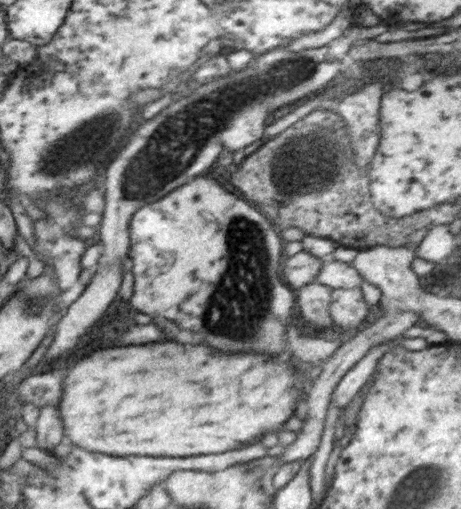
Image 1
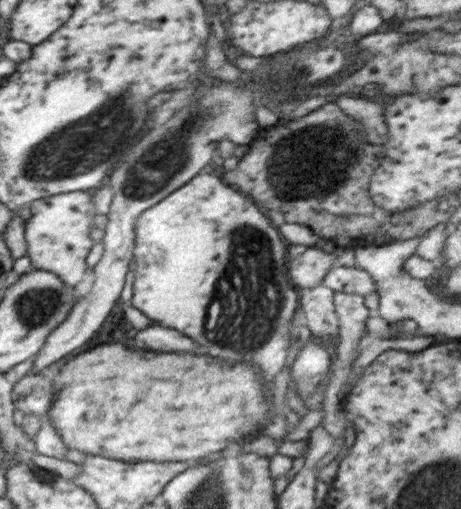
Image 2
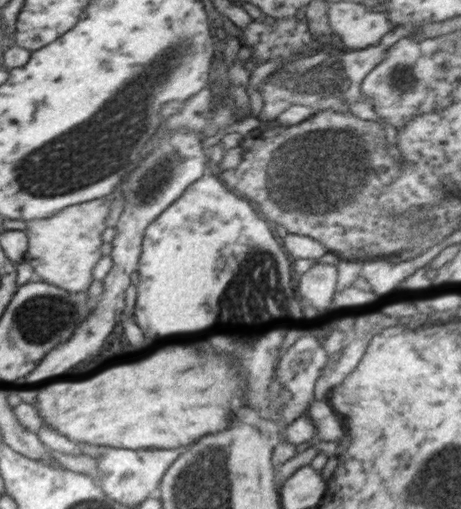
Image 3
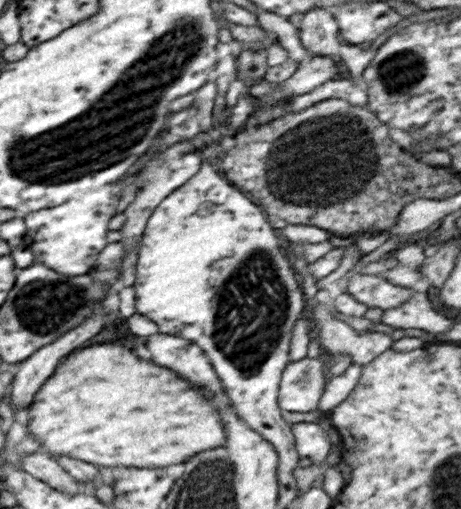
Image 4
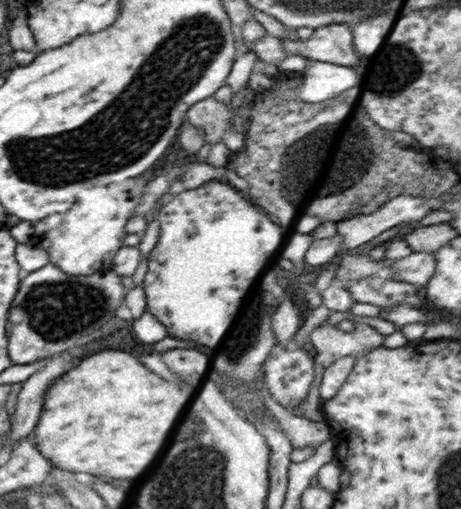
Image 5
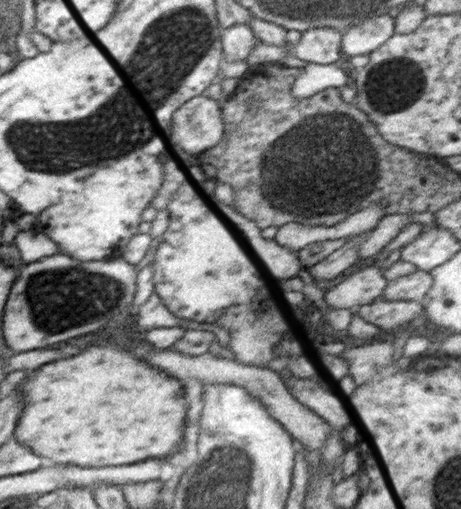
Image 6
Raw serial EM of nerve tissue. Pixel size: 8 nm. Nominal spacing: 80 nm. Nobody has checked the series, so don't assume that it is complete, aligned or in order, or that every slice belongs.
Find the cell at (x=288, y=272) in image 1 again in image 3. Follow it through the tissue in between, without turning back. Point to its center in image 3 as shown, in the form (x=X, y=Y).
(x=318, y=286)

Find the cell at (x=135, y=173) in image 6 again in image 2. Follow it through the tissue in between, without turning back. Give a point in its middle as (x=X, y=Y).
(x=58, y=238)

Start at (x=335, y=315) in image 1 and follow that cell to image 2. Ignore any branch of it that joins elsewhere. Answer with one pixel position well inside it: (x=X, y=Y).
(x=351, y=309)

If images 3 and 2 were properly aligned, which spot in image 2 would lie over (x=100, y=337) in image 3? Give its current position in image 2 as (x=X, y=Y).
(x=98, y=321)

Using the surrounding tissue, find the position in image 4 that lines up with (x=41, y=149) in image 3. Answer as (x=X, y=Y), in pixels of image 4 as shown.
(x=39, y=139)

